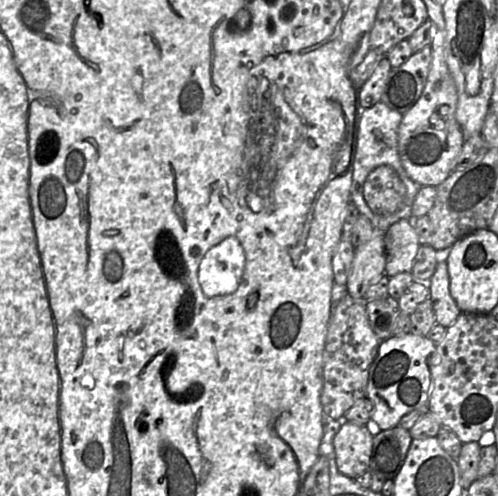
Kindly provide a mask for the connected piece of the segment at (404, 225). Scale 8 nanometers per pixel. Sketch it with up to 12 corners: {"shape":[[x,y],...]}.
{"shape":[[413,218],[384,236],[388,277],[411,272],[421,246]]}

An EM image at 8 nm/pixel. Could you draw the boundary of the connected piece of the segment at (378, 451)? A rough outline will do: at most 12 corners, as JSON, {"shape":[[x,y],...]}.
{"shape":[[399,425],[373,437],[369,470],[394,479],[412,439]]}

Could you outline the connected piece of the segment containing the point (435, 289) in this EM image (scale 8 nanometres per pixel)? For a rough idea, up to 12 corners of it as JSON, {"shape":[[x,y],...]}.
{"shape":[[447,262],[428,281],[436,323],[449,327],[462,313],[450,294]]}

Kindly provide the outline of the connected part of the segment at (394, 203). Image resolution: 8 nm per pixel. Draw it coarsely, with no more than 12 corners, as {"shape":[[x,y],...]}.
{"shape":[[388,165],[372,170],[363,197],[377,215],[391,215],[406,187]]}

